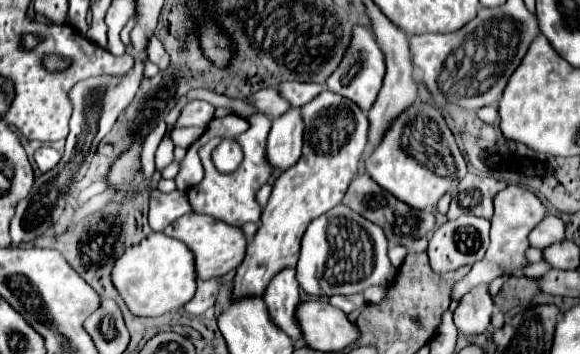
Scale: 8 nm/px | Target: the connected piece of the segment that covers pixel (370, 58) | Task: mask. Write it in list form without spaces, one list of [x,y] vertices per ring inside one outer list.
[[[354,25],[352,41],[350,41],[350,45],[346,49],[346,55],[342,57],[336,73],[330,75],[328,81],[326,81],[328,89],[332,89],[334,93],[354,101],[356,105],[360,105],[362,111],[368,111],[376,101],[376,95],[378,95],[378,91],[382,87],[382,79],[384,79],[384,55],[380,51],[374,35],[370,33],[368,27]]]

